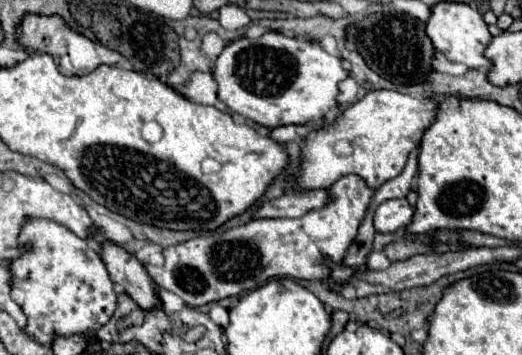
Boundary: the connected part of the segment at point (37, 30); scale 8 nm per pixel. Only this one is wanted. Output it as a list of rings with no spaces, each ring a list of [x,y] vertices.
[[[24,16],[24,24],[20,24],[20,44],[26,46],[28,52],[52,54],[52,58],[56,60],[56,66],[60,68],[60,72],[64,76],[84,76],[102,64],[114,66],[114,64],[126,60],[120,52],[110,50],[110,48],[102,46],[100,42],[92,42],[92,40],[84,38],[82,34],[70,30],[60,16]]]

